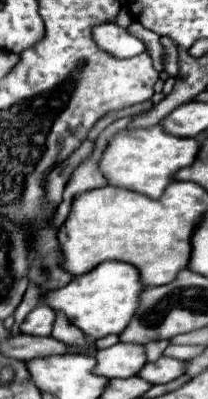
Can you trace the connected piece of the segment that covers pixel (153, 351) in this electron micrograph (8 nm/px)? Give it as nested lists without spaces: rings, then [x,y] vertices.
[[[158,341],[158,343],[146,343],[144,345],[144,351],[146,351],[146,357],[148,357],[148,363],[150,361],[156,361],[162,357],[162,351],[168,347],[168,341]]]

